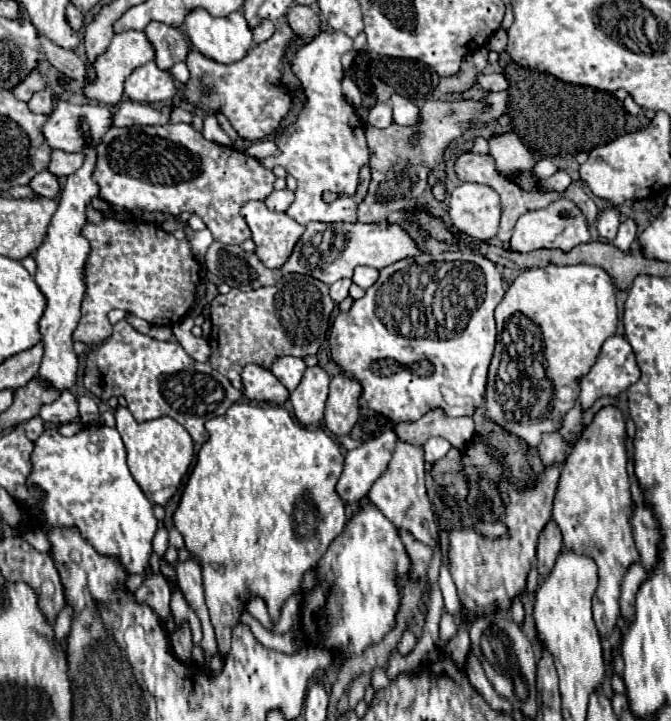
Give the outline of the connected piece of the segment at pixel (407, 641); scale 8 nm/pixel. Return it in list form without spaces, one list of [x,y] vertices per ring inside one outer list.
[[[405,631],[403,637],[401,637],[401,641],[397,643],[395,651],[401,653],[401,655],[409,655],[409,651],[415,647],[415,643],[417,643],[417,637],[411,631]]]

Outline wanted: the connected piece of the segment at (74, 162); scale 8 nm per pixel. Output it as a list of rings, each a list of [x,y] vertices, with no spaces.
[[[55,149],[51,155],[51,163],[49,163],[49,171],[57,177],[61,175],[73,175],[81,165],[83,165],[85,155],[83,153],[67,153],[61,149]]]

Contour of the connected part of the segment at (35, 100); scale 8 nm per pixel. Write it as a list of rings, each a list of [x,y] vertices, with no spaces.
[[[37,91],[31,99],[29,99],[29,109],[33,113],[49,113],[53,109],[53,99],[49,91]]]

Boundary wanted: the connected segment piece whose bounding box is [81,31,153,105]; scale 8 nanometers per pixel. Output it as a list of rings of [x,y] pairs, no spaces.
[[[143,31],[117,33],[111,39],[111,45],[107,47],[107,51],[93,61],[93,77],[87,79],[87,83],[81,89],[81,95],[87,99],[105,103],[105,105],[117,105],[123,97],[123,81],[131,75],[133,69],[137,69],[139,65],[145,65],[149,61],[153,61],[153,47],[145,39]]]

